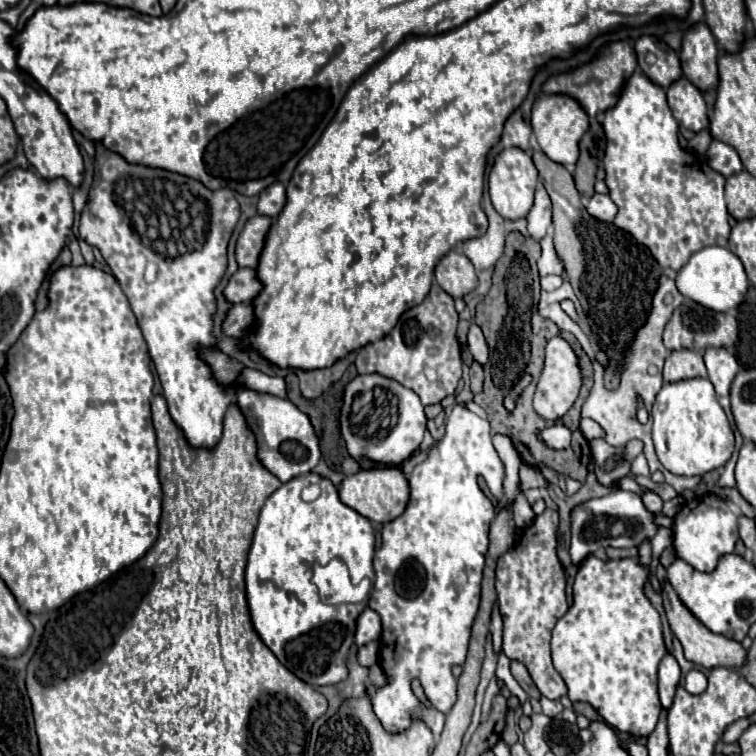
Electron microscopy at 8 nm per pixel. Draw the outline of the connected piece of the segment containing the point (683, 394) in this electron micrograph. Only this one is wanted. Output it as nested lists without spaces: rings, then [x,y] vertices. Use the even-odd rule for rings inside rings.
[[[684,379],[664,383],[652,407],[652,439],[660,463],[674,475],[704,475],[730,459],[734,433],[708,379]]]

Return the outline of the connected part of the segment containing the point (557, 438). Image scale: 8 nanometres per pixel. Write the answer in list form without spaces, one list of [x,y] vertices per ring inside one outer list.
[[[554,423],[552,427],[540,429],[538,439],[550,449],[566,449],[570,447],[570,429],[562,423]]]

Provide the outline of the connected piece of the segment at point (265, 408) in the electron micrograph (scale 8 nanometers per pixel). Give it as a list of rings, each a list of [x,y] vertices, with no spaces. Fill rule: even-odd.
[[[238,389],[236,405],[248,417],[248,425],[256,433],[258,459],[282,483],[286,483],[298,475],[310,473],[318,465],[318,461],[322,457],[320,439],[310,423],[310,417],[306,413],[302,413],[290,399],[262,395],[262,393],[254,393],[248,389]],[[286,441],[292,441],[292,443],[286,443]]]

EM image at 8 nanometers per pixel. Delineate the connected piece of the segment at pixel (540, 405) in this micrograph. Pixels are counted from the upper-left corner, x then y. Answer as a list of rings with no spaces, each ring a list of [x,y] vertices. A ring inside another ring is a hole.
[[[554,337],[548,341],[546,345],[546,363],[544,363],[544,371],[538,379],[538,389],[534,395],[534,409],[542,419],[552,419],[558,421],[576,401],[578,391],[580,391],[580,383],[582,383],[582,373],[578,367],[578,359],[576,353],[572,351],[572,347],[562,339],[562,337]]]

